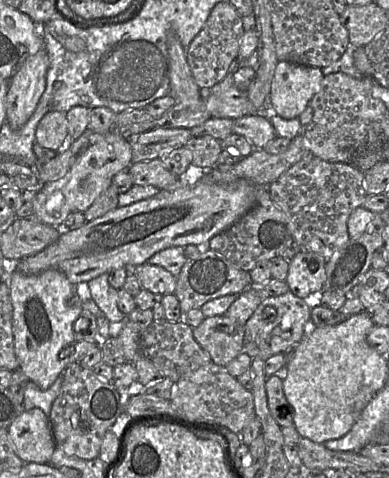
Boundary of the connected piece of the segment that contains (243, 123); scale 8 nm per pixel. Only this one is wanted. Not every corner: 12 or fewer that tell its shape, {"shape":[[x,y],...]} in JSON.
{"shape":[[266,113],[235,119],[232,133],[254,148],[277,136]]}

